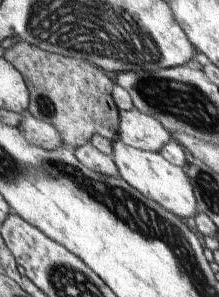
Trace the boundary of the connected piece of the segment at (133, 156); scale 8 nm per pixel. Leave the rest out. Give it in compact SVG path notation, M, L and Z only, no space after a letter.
M120 140L111 141L111 145L113 148L112 158L118 167L119 174L131 187L150 200L160 203L167 211L173 212L180 218L186 218L188 222L194 218L195 214L198 213L197 204L185 168L168 162L160 153L143 151L124 144Z

